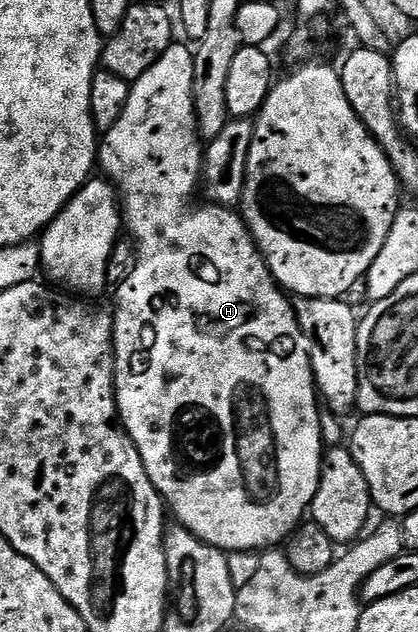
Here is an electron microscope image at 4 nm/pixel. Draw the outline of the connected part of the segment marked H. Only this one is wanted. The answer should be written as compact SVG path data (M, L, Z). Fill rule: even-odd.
M171 42L170 48L164 52L156 61L156 65L152 65L152 69L148 69L148 73L144 73L139 79L133 80L130 88L130 96L124 105L124 111L120 113L120 117L116 121L116 125L112 125L112 129L108 129L101 136L100 146L98 148L97 166L100 168L101 174L114 184L114 189L118 193L118 202L122 208L122 222L124 224L125 234L132 240L133 246L136 248L134 256L134 267L128 273L128 277L122 283L117 284L116 291L118 296L114 299L114 307L112 306L112 318L114 321L114 401L118 406L118 417L120 426L126 435L136 445L136 449L140 453L140 461L144 465L144 469L148 473L148 477L152 481L152 485L157 489L158 494L162 496L165 506L168 508L169 514L176 518L177 526L187 527L200 541L204 541L208 545L212 545L216 549L227 553L233 551L254 551L253 553L261 553L267 549L277 548L279 545L285 544L290 536L298 530L300 524L307 518L310 502L316 497L316 489L320 485L320 473L322 472L322 456L324 454L324 444L320 437L320 425L323 416L318 415L318 407L320 411L320 399L316 394L314 386L314 374L310 368L310 352L308 350L308 341L302 336L302 331L298 328L298 319L294 315L293 302L284 294L281 287L274 281L274 276L270 274L266 261L258 251L254 238L250 236L249 229L246 228L246 220L242 218L237 210L220 207L217 205L205 205L206 207L194 207L194 191L199 190L202 172L204 170L204 143L198 134L198 122L194 116L194 53L193 50L185 42Z

